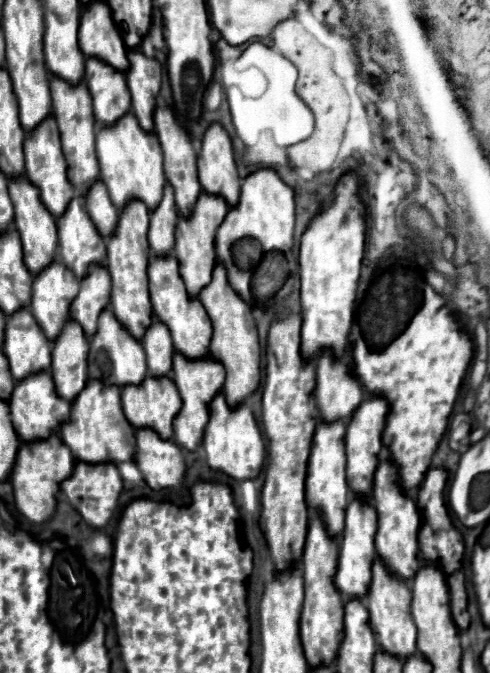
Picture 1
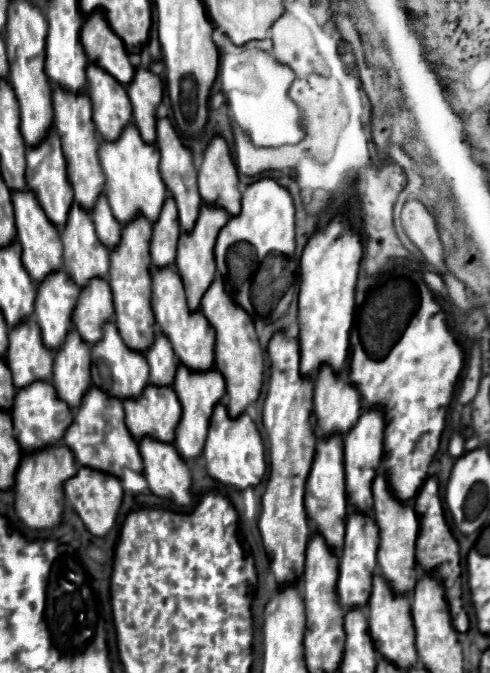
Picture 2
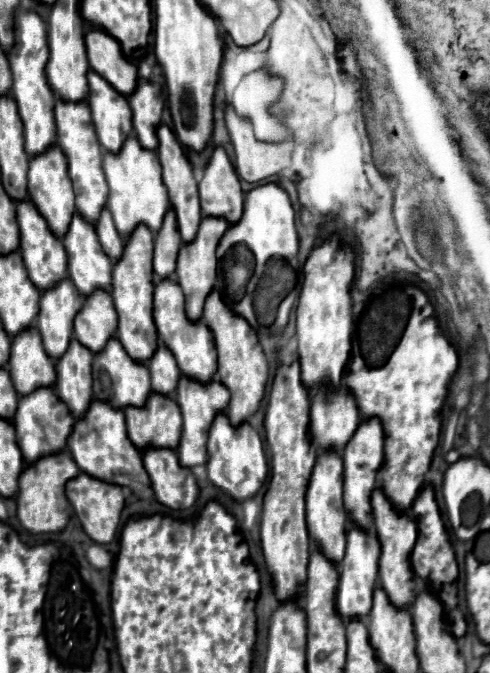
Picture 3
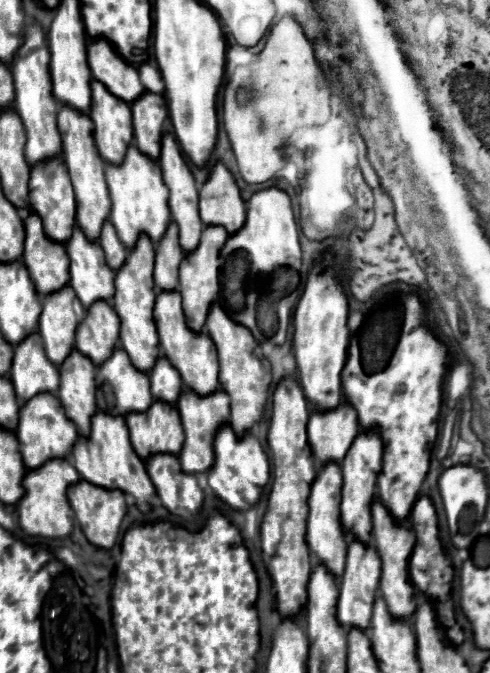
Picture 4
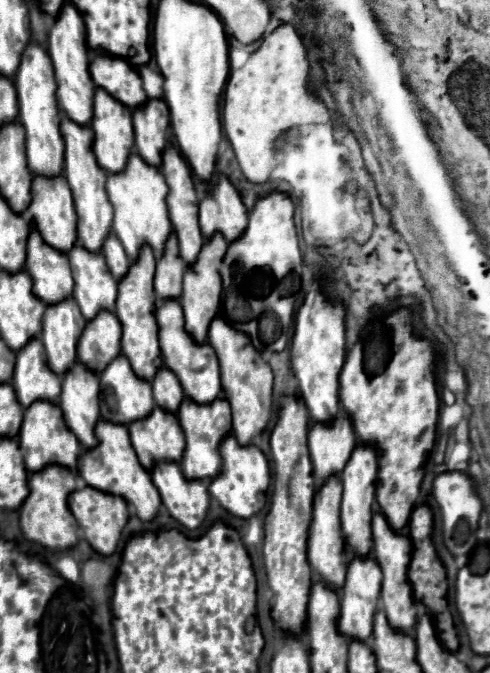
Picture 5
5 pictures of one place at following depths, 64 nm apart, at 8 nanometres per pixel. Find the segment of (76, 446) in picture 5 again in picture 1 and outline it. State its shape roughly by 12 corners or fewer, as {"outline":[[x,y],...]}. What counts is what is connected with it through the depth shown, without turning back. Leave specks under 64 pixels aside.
{"outline":[[48,372],[14,384],[10,414],[20,440],[46,438],[68,420]]}

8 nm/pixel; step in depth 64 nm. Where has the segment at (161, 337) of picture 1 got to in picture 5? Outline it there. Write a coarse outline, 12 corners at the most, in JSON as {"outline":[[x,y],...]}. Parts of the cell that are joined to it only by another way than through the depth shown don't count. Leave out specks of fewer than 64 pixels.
{"outline":[[168,368],[156,372],[156,406],[178,412],[184,390]]}

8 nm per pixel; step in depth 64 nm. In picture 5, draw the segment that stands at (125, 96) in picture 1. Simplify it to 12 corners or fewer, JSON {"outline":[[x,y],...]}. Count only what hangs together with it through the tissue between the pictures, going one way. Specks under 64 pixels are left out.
{"outline":[[96,88],[94,154],[124,170],[134,146],[132,112]]}

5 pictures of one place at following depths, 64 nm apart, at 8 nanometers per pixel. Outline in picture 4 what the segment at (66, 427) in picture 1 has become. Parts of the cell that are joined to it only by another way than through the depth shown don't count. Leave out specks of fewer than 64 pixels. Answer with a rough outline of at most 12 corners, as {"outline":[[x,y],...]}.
{"outline":[[96,410],[76,438],[84,480],[136,498],[156,490],[130,444],[126,420]]}

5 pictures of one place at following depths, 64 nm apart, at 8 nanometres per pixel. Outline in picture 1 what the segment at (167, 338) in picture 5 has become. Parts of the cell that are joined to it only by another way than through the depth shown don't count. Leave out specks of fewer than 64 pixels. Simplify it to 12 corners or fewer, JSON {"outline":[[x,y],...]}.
{"outline":[[150,256],[154,316],[174,348],[208,356],[210,316],[188,296],[176,256]]}

